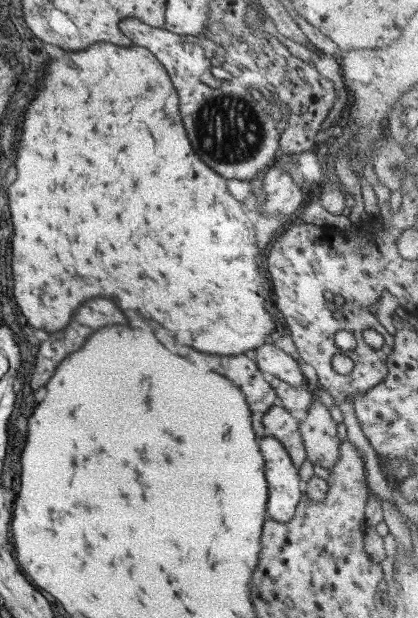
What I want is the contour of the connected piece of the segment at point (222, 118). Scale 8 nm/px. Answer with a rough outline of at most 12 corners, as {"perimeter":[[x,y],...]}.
{"perimeter":[[121,21],[167,70],[193,151],[226,179],[273,167],[277,125],[202,36]]}

